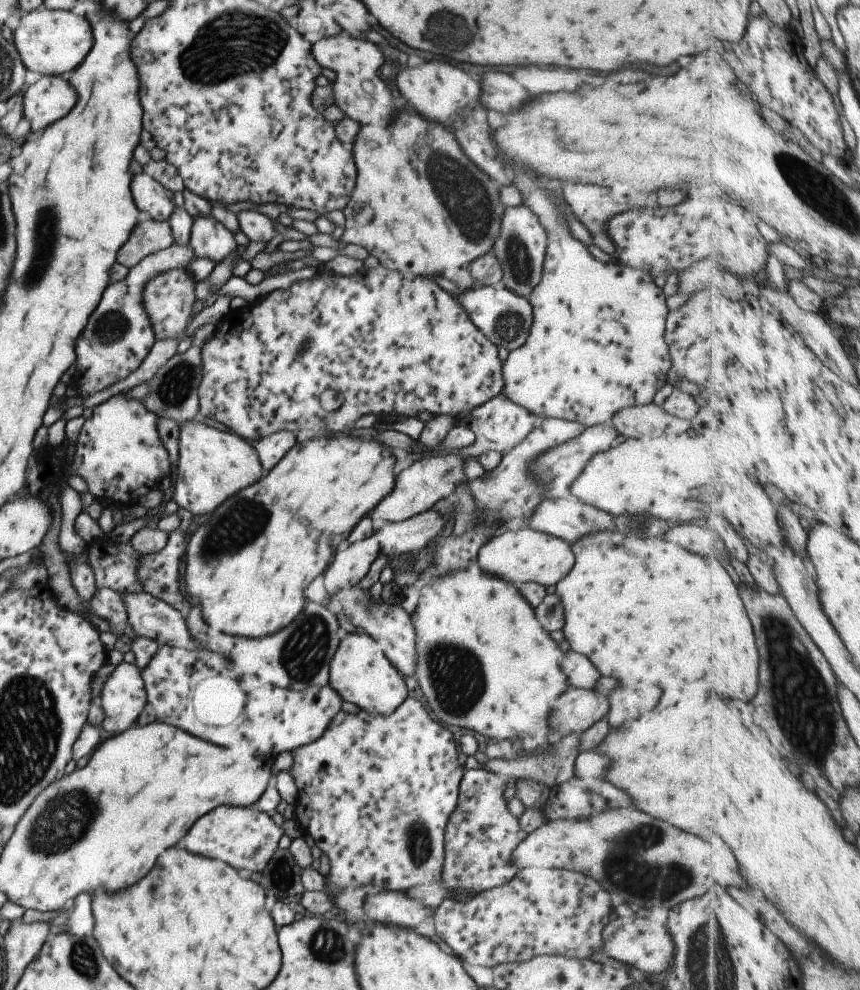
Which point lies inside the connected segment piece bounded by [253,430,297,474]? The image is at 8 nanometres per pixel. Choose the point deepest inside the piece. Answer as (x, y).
(271, 449)

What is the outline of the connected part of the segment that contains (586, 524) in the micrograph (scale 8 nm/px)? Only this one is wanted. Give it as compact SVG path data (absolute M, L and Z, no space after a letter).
M557 498L546 499L528 516L528 527L565 540L570 546L598 530L615 528L613 516L589 504Z

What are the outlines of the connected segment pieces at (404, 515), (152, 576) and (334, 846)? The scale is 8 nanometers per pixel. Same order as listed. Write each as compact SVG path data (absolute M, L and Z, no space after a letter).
M448 453L441 456L420 457L412 466L400 472L396 477L392 494L378 503L378 506L369 514L370 517L374 520L390 522L403 521L432 509L439 501L453 494L461 482L466 481L464 464L468 458L474 458L474 456Z
M169 527L167 533L168 544L165 544L164 548L154 554L142 553L142 560L140 560L140 566L138 566L138 578L140 578L140 582L142 582L143 591L159 598L162 602L166 602L166 604L170 604L174 610L178 610L178 612L184 616L184 622L186 622L186 628L188 628L190 636L192 636L196 642L202 644L202 634L210 628L206 622L204 622L200 604L192 605L184 599L184 594L180 592L180 562L183 554L186 552L187 539L184 537L184 532L178 528L172 531Z
M408 696L386 718L380 716L380 714L368 714L362 708L359 708L359 712L356 714L348 714L348 712L340 709L320 738L292 750L293 765L289 772L294 778L297 788L296 820L303 826L307 839L313 841L329 859L330 872L328 872L328 878L325 878L326 892L330 893L330 890L340 892L340 890L346 890L346 888L365 886L403 891L416 885L440 883L445 856L444 834L446 834L446 824L448 824L448 818L454 812L456 804L459 804L460 780L462 780L466 770L459 749L456 747L458 746L456 746L454 734L448 728L442 726L440 722L433 720L420 701Z

